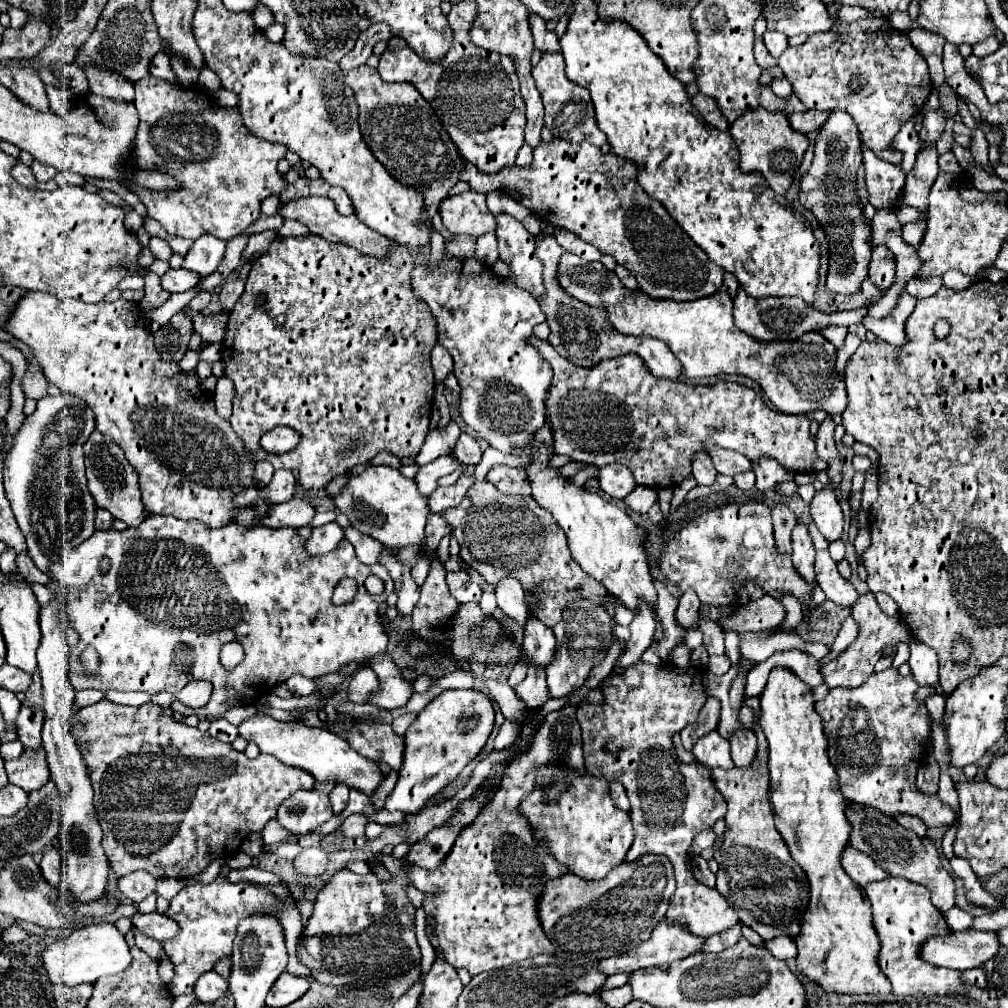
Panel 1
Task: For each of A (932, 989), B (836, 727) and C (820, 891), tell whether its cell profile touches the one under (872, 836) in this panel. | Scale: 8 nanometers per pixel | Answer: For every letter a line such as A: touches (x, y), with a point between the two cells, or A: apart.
A: touches (922, 885)
B: touches (874, 807)
C: touches (848, 823)

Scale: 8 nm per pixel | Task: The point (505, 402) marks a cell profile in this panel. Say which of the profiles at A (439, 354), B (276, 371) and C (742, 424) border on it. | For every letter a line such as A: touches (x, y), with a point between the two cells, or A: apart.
A: touches (449, 355)
B: touches (423, 304)
C: touches (550, 367)

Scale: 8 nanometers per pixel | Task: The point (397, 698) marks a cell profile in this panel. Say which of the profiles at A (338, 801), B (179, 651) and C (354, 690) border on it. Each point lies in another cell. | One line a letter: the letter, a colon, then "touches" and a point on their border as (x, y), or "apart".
A: apart
B: touches (376, 654)
C: touches (377, 682)

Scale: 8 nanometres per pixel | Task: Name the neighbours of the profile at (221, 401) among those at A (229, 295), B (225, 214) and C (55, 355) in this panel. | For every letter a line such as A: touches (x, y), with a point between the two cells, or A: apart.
A: apart
B: apart
C: touches (216, 411)

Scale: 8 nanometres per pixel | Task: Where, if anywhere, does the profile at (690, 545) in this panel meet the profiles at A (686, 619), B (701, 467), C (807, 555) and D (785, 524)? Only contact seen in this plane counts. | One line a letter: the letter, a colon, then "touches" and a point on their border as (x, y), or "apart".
A: touches (695, 594)
B: apart
C: touches (798, 571)
D: touches (774, 534)

